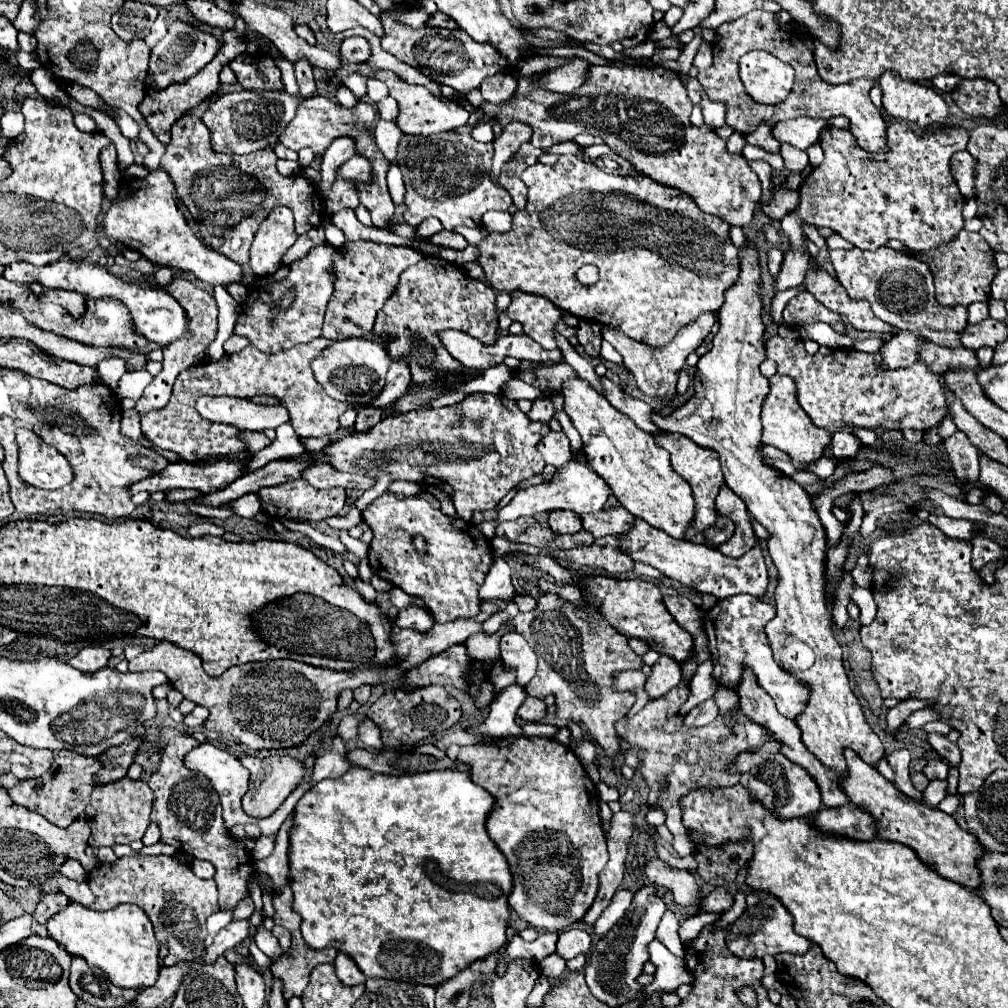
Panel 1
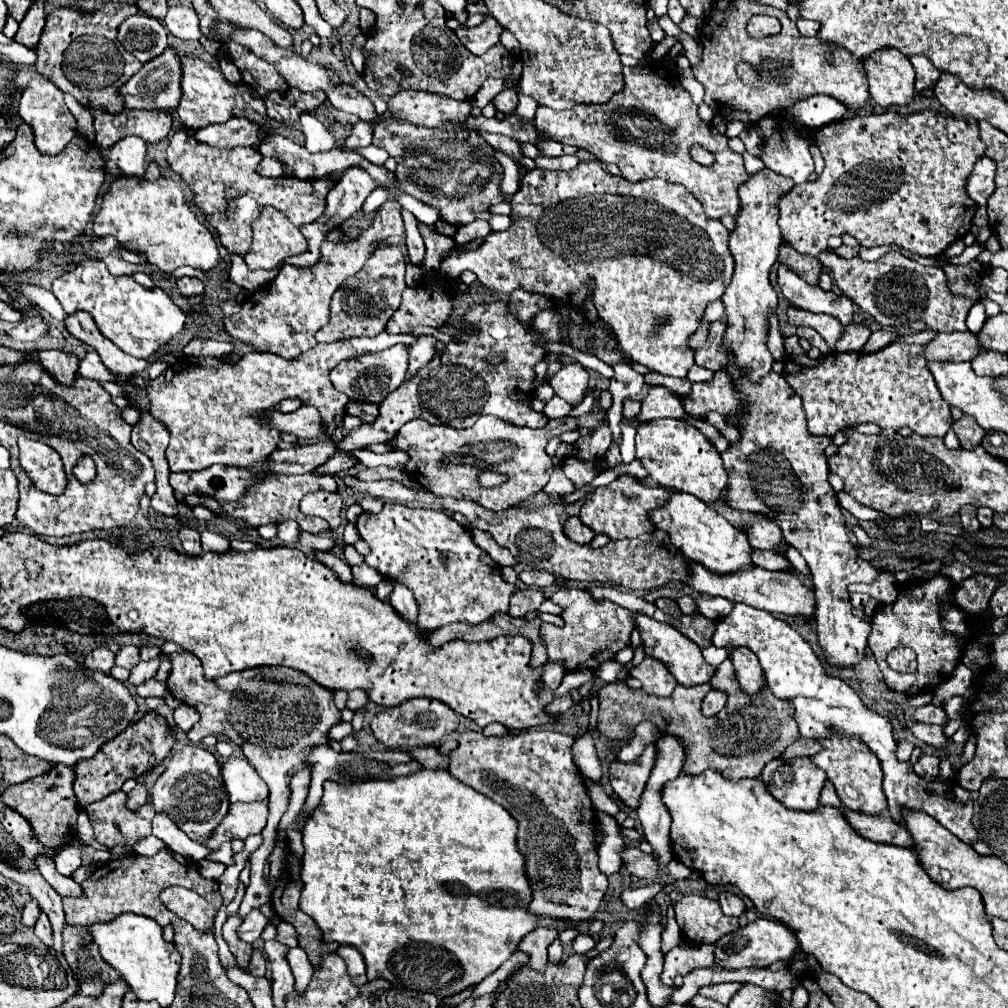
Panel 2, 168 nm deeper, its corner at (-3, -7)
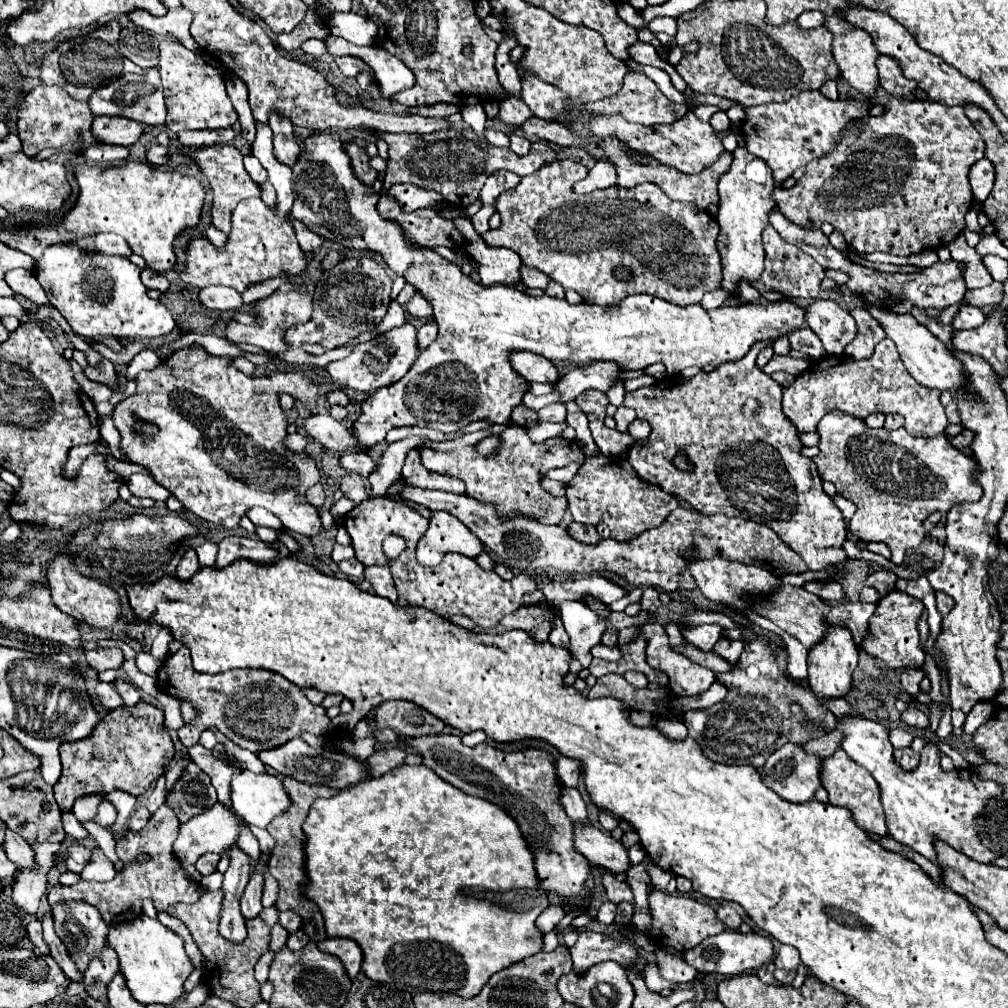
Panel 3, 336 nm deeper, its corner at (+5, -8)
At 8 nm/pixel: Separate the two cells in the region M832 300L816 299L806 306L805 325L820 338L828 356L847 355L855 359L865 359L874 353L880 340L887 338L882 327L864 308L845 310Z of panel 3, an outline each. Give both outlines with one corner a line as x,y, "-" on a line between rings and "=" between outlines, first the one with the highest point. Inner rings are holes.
816,299
805,308
807,309
805,325
809,326
810,330
820,338
828,356
845,355
846,346
854,340
857,332
856,322
852,316
848,314
847,310
840,307
832,300
=
852,308
847,312
856,322
857,332
854,340
846,346
845,355
855,359
869,358
878,342
887,336
878,322
864,308

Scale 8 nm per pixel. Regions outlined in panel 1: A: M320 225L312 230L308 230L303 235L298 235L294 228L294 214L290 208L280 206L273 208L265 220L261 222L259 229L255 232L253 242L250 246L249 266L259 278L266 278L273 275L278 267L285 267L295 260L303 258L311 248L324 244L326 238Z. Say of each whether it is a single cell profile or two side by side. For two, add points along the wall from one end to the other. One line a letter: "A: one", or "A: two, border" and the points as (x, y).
A: two, border (298, 235), (292, 246), (280, 258), (280, 266)

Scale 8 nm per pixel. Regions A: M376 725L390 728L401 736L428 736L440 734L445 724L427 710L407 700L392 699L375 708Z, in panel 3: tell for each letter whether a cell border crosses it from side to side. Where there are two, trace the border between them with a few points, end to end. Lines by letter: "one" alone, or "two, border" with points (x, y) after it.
A: one

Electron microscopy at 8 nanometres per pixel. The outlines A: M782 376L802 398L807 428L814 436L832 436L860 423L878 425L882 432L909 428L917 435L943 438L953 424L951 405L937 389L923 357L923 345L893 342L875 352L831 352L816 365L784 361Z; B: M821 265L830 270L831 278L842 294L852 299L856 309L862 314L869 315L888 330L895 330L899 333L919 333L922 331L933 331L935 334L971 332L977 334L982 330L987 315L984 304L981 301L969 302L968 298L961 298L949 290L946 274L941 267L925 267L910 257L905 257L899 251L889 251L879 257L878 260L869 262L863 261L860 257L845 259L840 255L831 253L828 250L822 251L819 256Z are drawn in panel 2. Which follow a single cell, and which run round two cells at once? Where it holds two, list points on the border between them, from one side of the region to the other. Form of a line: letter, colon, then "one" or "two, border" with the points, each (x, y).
A: one
B: two, border (973, 304), (969, 308), (966, 317), (966, 325), (969, 331)

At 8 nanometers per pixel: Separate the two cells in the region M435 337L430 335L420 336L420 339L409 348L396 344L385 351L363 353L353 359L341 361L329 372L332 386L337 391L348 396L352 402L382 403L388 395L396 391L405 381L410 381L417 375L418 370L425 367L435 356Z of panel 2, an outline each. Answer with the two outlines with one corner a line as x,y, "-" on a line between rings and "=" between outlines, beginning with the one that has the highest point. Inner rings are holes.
430,335
420,336
414,345
409,347
408,368
405,374
405,381
410,381
417,375
418,370
425,367
433,356
435,356
435,337
=
396,344
385,351
363,353
353,359
341,361
330,370
329,378
332,386
348,396
349,401
379,404
405,382
408,356
409,348
401,344

